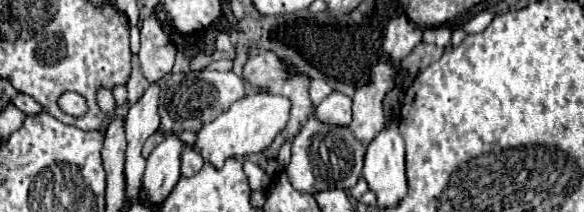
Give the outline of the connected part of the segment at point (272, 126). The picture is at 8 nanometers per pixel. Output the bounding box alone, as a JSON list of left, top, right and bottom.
[195,92,289,168]

